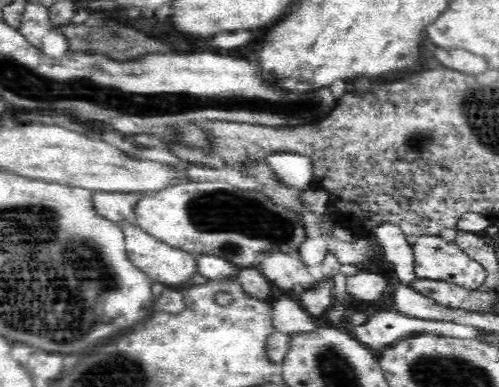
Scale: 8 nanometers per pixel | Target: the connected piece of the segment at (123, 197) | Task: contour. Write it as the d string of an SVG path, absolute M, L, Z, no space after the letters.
M94 191L94 209L97 214L121 223L134 212L135 205L145 196L145 192Z

